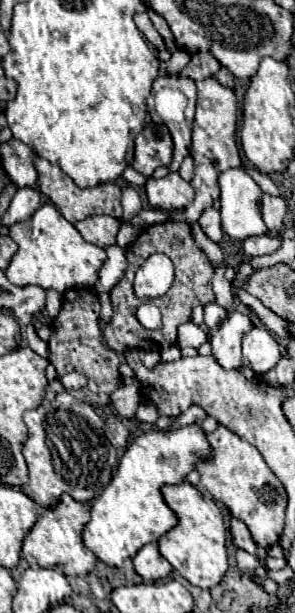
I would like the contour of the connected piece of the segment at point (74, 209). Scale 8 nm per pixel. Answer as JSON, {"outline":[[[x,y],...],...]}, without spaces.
{"outline":[[[35,157],[35,169],[39,173],[39,191],[45,193],[55,203],[55,207],[69,223],[77,223],[89,215],[111,215],[115,219],[121,217],[121,189],[115,183],[101,183],[95,187],[81,189],[57,165],[51,165],[41,157]]]}

